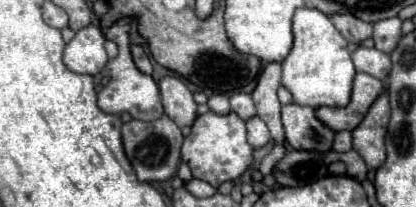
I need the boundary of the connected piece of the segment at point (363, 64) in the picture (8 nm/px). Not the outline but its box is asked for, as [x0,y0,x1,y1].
[351,46,391,80]

